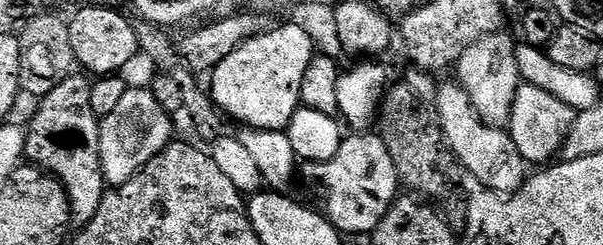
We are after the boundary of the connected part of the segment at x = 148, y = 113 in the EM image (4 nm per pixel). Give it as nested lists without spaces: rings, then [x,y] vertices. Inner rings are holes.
[[[128,88],[121,104],[109,116],[102,119],[99,127],[101,136],[101,168],[108,187],[125,184],[149,160],[153,160],[173,141],[171,115],[157,104],[150,89]]]

